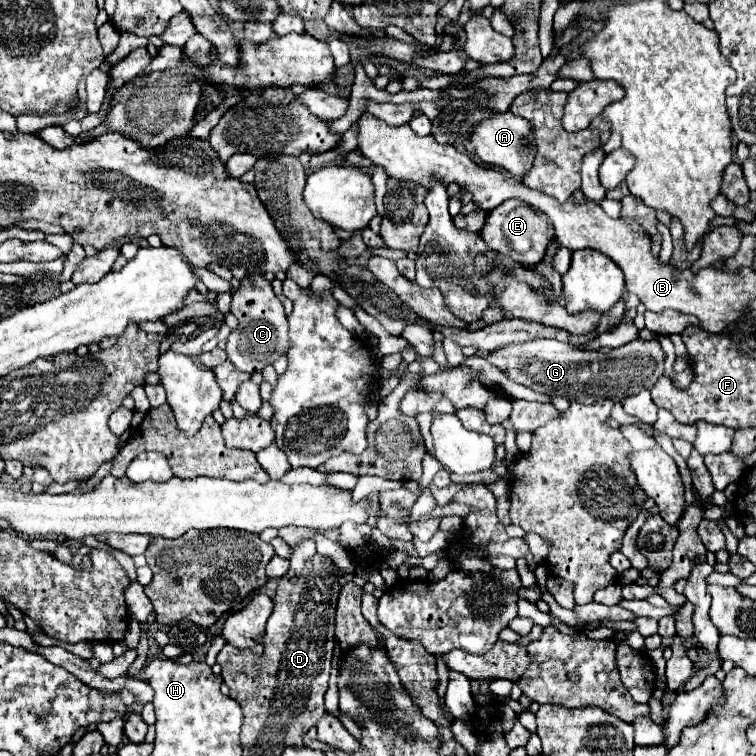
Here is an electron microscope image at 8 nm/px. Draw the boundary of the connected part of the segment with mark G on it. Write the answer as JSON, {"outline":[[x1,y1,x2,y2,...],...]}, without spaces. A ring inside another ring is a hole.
{"outline":[[655,338,633,340,611,350,609,354,579,350,559,340,531,340,495,350,487,356,487,360,503,370,511,380,533,388,535,392,557,394,567,400,575,400,579,396,621,400,625,396,637,394,641,388,653,388,655,382,665,374,665,352]]}

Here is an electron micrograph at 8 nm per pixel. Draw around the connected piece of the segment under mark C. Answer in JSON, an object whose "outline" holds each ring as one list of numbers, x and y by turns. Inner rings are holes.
{"outline":[[245,276,241,280,241,286,233,294,231,302,231,314,237,316,239,324,231,334,227,336,227,358,229,362,241,370,241,372,261,372,263,366,273,364,279,356,285,354,289,348,289,336,287,336,287,318,283,312,281,300,275,296,271,284,261,276]]}

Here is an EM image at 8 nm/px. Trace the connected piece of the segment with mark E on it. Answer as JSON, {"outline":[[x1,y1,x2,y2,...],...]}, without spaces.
{"outline":[[507,200,487,214,485,226,481,230,481,238,489,248,495,248,495,252,509,256,513,262,529,268,529,266,537,266,543,260,545,250,553,238,553,226,549,224,545,214,529,208,525,202]]}

